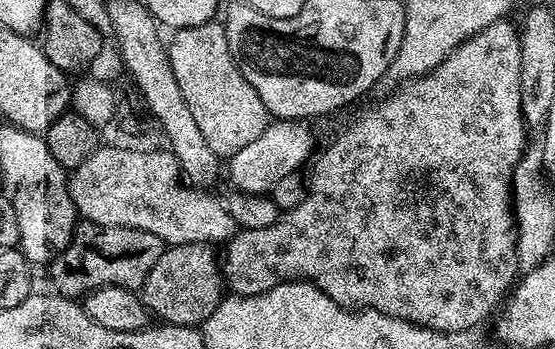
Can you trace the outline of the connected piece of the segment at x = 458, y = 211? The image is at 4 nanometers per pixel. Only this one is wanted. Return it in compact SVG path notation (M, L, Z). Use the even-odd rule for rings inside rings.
M502 20L499 22L492 22L487 28L480 30L475 36L471 36L463 44L459 44L459 48L455 48L451 52L451 56L447 56L447 60L443 60L443 64L439 64L429 74L424 74L421 78L412 79L404 84L398 85L394 94L386 96L382 102L374 104L370 110L365 110L341 135L337 140L330 144L321 155L318 153L312 159L311 167L313 166L313 175L308 175L307 178L307 193L303 204L299 204L299 208L291 208L284 211L280 215L277 222L271 224L267 228L251 228L250 230L238 229L237 233L229 239L227 245L223 250L223 257L220 259L221 276L226 287L229 286L234 295L237 296L255 296L267 292L271 288L275 288L284 282L311 282L317 286L324 294L331 296L331 300L335 300L335 304L339 304L344 310L378 310L392 318L399 320L407 320L413 326L422 326L423 328L431 328L432 330L441 330L443 332L459 332L460 330L471 330L480 327L481 321L492 315L494 311L502 305L503 299L508 295L509 291L513 289L518 277L519 269L516 258L516 238L517 238L517 224L514 221L513 210L513 173L515 172L516 164L521 158L523 148L527 144L527 127L525 119L521 116L521 39L519 37L519 30L516 25L512 26L509 20Z

